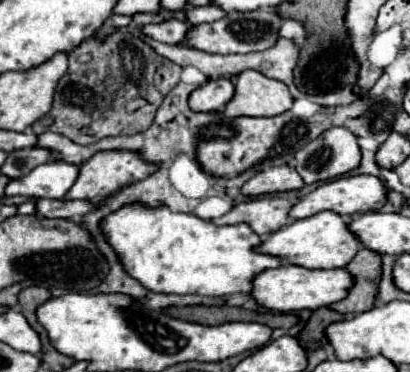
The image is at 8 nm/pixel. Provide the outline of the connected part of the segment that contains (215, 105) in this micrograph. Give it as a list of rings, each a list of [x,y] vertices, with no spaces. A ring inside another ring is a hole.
[[[210,79],[196,91],[192,91],[188,103],[192,111],[198,113],[214,113],[222,111],[222,107],[234,97],[234,85],[230,79]]]

